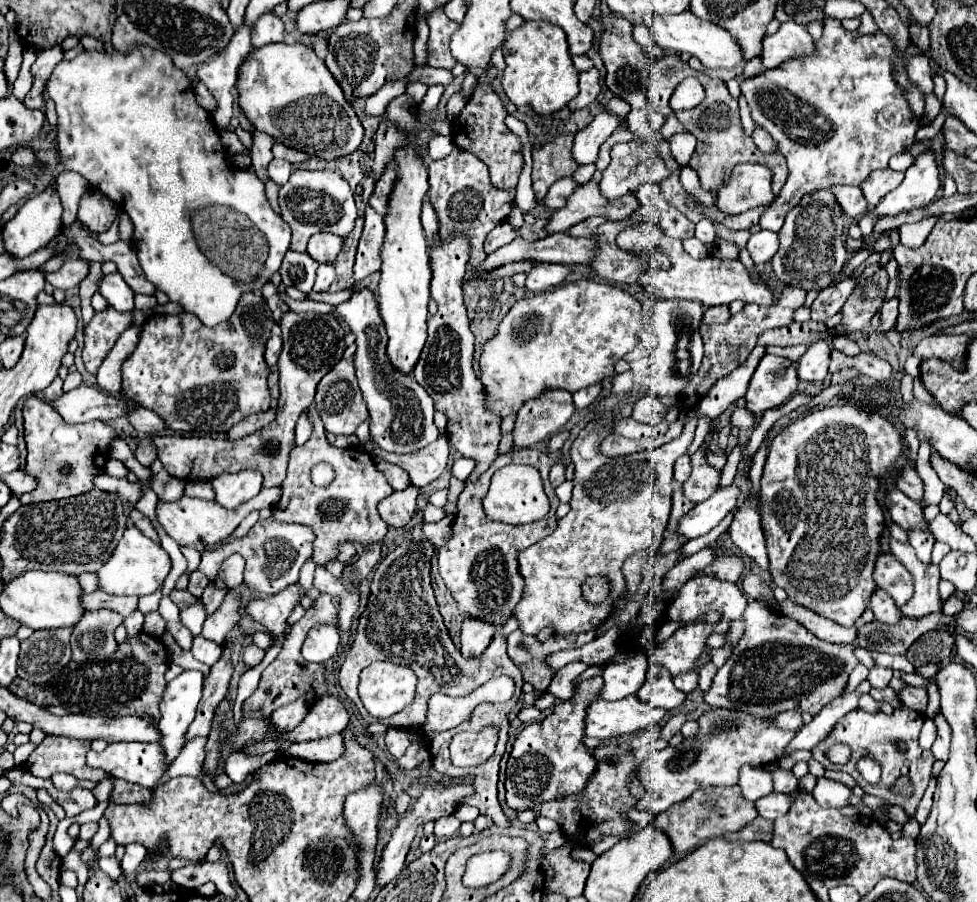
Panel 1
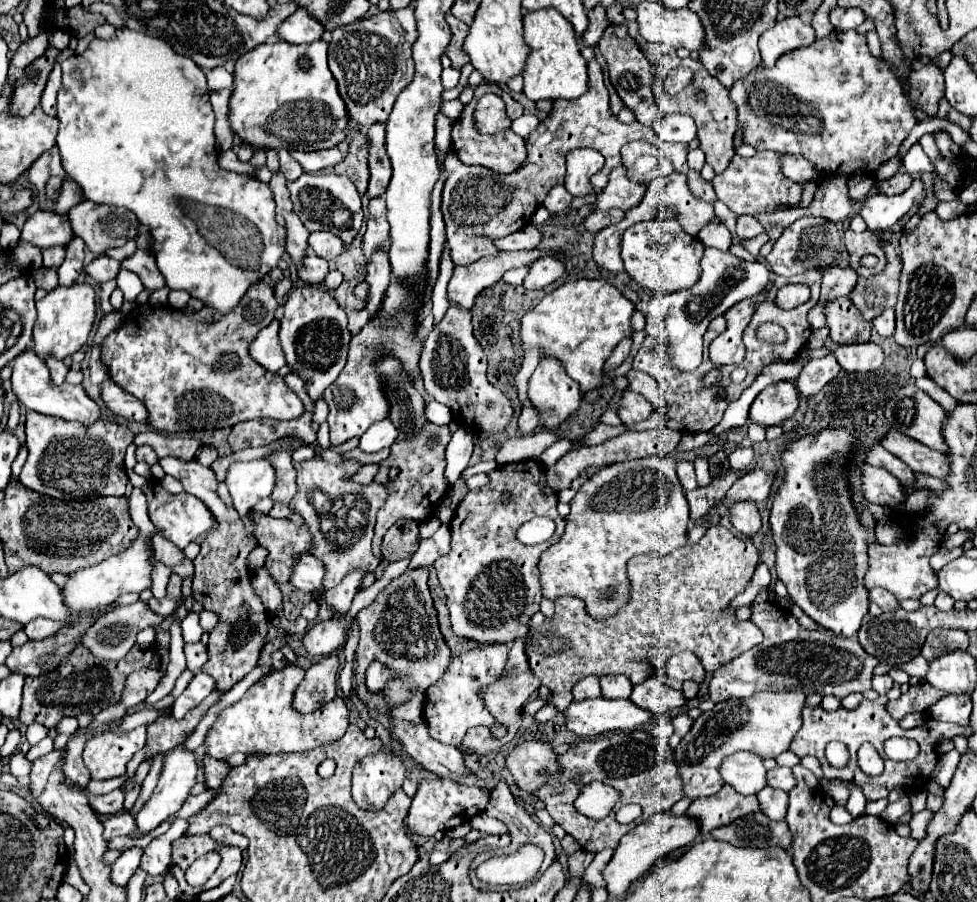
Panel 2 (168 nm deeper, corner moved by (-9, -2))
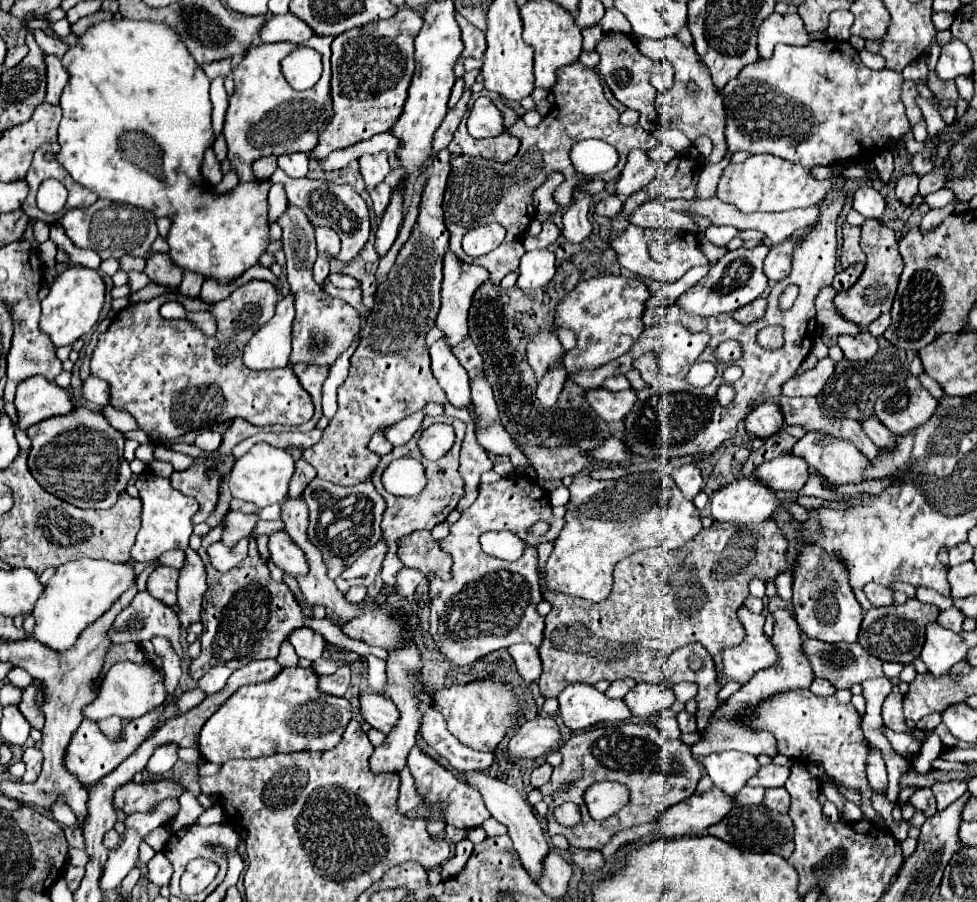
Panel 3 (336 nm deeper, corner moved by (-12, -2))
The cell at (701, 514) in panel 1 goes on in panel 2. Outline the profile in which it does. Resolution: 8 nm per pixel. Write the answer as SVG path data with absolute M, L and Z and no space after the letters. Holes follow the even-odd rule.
M752 469L730 487L726 499L728 499L728 503L738 503L738 501L760 503L760 501L768 499L772 483L774 483L774 473L768 473L764 469Z

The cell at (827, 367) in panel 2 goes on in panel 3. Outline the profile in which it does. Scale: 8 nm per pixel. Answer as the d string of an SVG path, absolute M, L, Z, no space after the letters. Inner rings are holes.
M825 357L813 369L803 371L801 375L795 375L789 381L785 381L781 387L781 395L785 395L785 397L819 395L827 383L827 379L833 375L833 371L835 371L835 363L829 357Z

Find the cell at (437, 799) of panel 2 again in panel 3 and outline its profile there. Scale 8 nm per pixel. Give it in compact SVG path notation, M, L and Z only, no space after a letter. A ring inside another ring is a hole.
M413 747L413 751L409 753L407 765L409 765L411 775L415 779L417 795L423 797L423 801L425 801L423 805L419 805L419 807L415 807L415 809L411 809L407 813L409 819L425 819L425 821L443 819L447 825L471 829L471 827L479 827L485 819L491 817L491 813L485 809L485 803L481 801L481 795L475 789L469 789L469 785L465 785L463 781L459 781L453 773L449 773L447 769L443 769L431 757L427 757L425 753L421 753L417 747Z

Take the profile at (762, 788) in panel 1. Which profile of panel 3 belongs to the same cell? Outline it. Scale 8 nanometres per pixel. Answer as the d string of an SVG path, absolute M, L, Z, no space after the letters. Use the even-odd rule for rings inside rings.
M737 751L713 753L705 757L703 765L715 787L725 789L725 793L729 795L739 793L747 785L747 781L757 775L757 769L761 767L755 755Z

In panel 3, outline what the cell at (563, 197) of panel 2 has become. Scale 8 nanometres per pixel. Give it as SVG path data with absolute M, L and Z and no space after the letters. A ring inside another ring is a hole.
M551 181L551 183L545 183L541 185L541 189L537 189L535 193L535 205L537 205L537 211L539 215L545 215L545 213L557 213L559 211L559 203L553 199L553 193L557 189L557 181Z

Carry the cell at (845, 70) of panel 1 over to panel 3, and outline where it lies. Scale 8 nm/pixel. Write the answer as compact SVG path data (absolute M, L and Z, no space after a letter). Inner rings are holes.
M823 39L811 41L805 47L777 45L773 57L747 65L723 89L727 109L727 153L771 153L803 167L833 165L847 159L861 159L867 163L875 157L875 153L889 149L911 129L905 105L901 103L901 85L901 73L893 73L889 69L873 71L865 67L857 49L849 41Z

